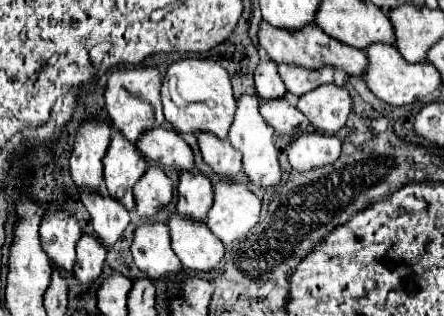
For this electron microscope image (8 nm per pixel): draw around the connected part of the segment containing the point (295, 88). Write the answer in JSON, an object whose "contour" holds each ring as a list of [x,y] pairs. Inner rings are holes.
{"contour":[[[287,64],[279,66],[279,76],[293,96],[303,96],[303,92],[311,92],[313,88],[331,84],[333,72],[335,70],[329,66],[325,66],[321,70],[305,70],[305,68],[287,66]]]}

